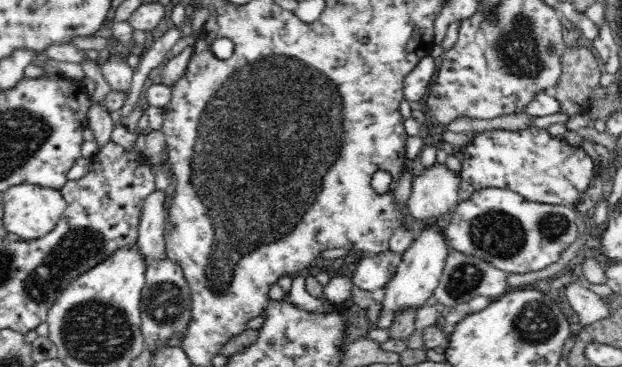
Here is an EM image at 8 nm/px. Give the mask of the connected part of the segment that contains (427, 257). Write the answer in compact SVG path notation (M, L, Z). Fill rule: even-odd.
M440 227L437 230L425 230L403 253L396 273L384 287L384 299L381 303L379 319L375 323L378 329L387 330L402 312L407 312L408 309L420 309L433 300L434 291L441 281L449 253L441 232Z

